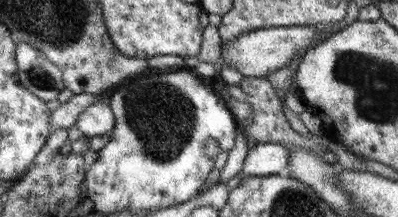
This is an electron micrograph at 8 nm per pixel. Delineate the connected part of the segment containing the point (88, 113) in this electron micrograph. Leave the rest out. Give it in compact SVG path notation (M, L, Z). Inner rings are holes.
M100 100L79 114L76 127L88 138L106 135L114 129L114 113L107 101Z

